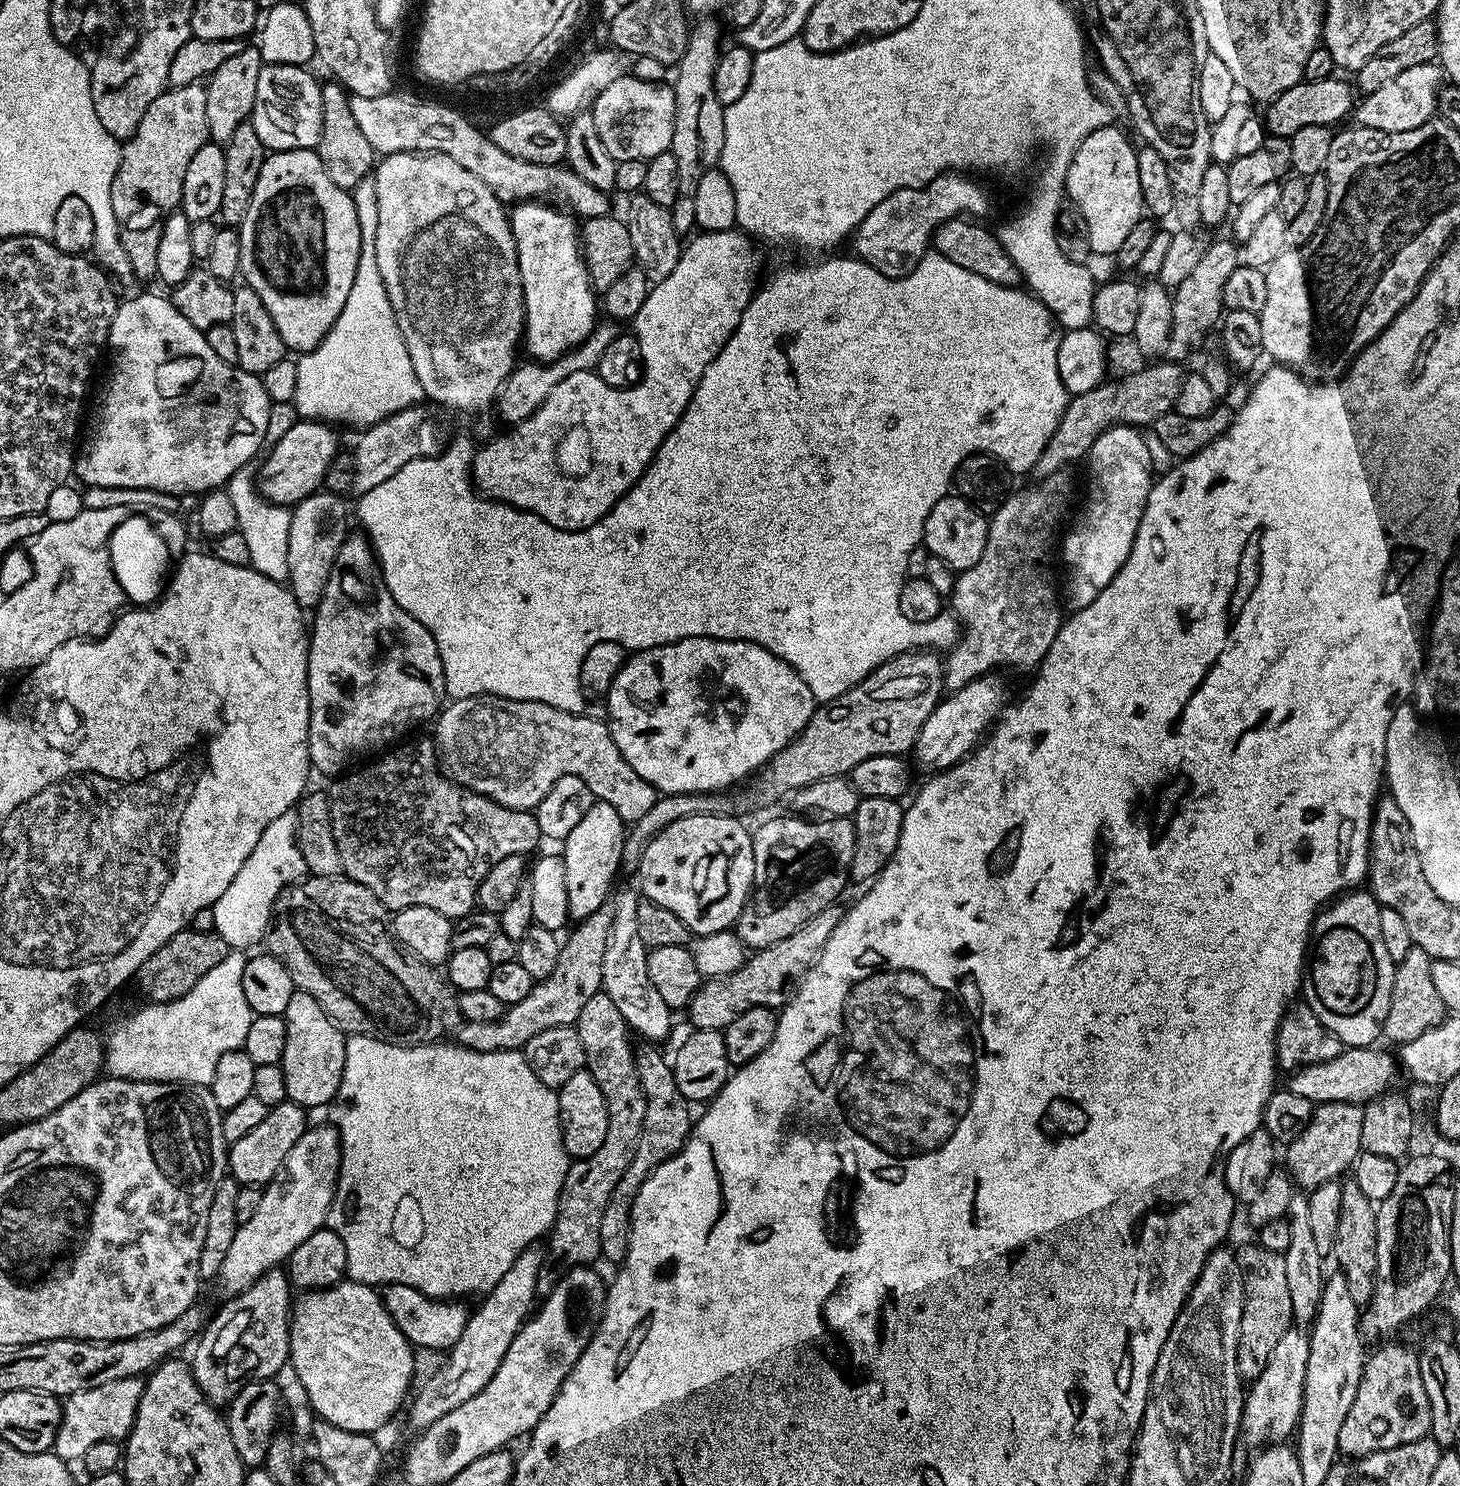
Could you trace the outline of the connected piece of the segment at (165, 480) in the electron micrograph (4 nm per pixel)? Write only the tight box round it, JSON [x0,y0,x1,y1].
[74,292,273,498]

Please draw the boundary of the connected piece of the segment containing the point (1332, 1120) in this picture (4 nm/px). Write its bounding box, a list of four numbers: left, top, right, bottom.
[1286,1102,1363,1190]

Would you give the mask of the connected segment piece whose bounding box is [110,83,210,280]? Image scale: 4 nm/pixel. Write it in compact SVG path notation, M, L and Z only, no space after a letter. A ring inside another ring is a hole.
M203 83L169 87L154 102L150 102L150 110L142 114L142 122L129 140L123 141L120 150L120 165L114 174L114 182L110 190L113 200L114 214L120 224L120 240L128 259L131 275L140 280L153 279L158 266L158 238L160 225L164 217L177 211L182 198L182 182L186 178L186 166L190 166L190 158L198 154L203 144L209 143L208 123L206 122L206 87Z

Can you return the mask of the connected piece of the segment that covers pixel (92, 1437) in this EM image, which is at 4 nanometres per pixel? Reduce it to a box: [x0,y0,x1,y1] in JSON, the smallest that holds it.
[54,1380,144,1462]

